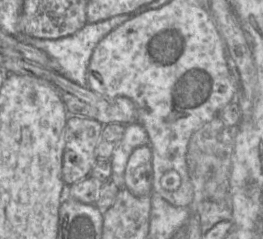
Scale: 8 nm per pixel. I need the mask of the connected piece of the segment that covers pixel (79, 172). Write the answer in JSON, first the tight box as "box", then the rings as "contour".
{"box":[62,115,103,185],"contour":[[[70,115],[63,133],[62,175],[67,185],[90,176],[97,158],[95,149],[103,124],[95,119]]]}

